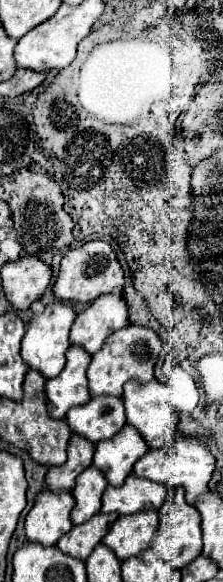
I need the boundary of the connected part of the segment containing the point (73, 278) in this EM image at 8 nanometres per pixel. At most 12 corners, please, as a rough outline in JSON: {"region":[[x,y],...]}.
{"region":[[105,240],[69,250],[53,286],[61,302],[89,304],[123,290]]}

